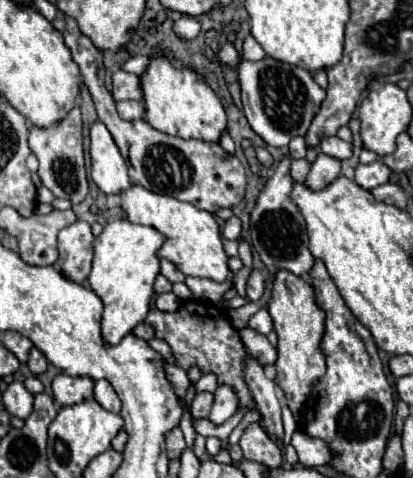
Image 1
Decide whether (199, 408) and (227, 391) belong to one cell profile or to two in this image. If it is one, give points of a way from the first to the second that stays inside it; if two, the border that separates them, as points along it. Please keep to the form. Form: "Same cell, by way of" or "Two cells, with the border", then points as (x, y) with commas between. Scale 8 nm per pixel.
Two cells, with the border (208, 418), (213, 405), (214, 393)

